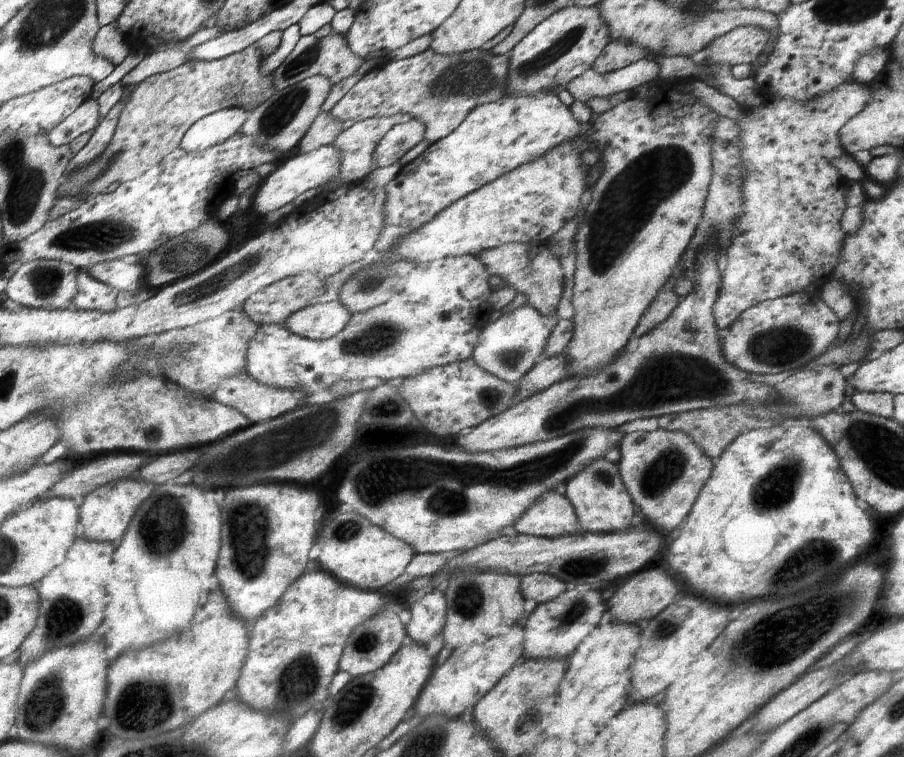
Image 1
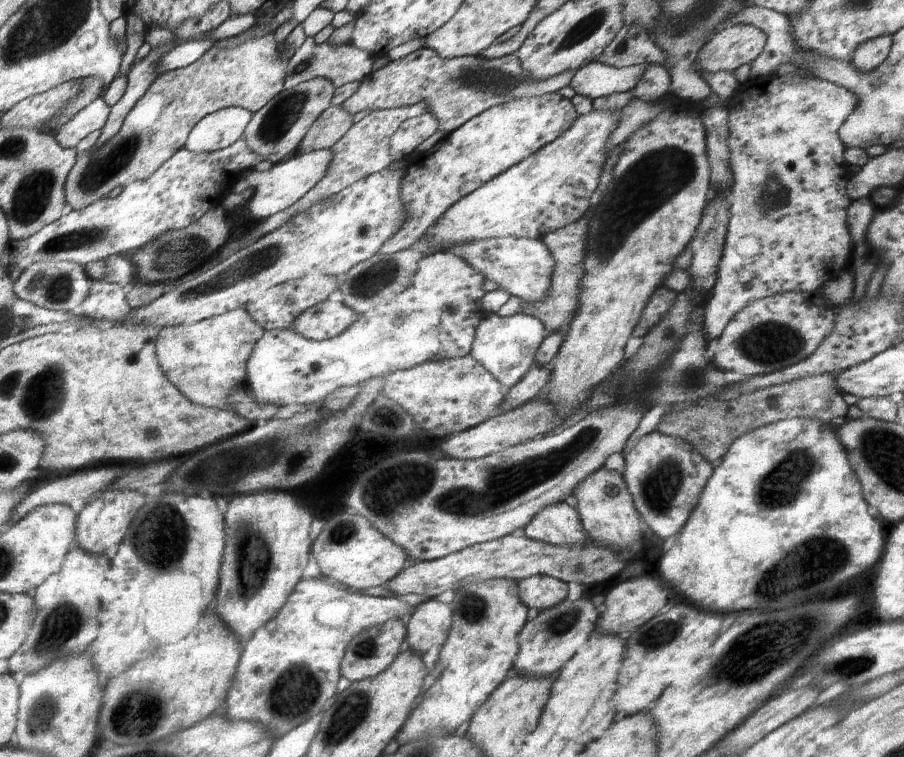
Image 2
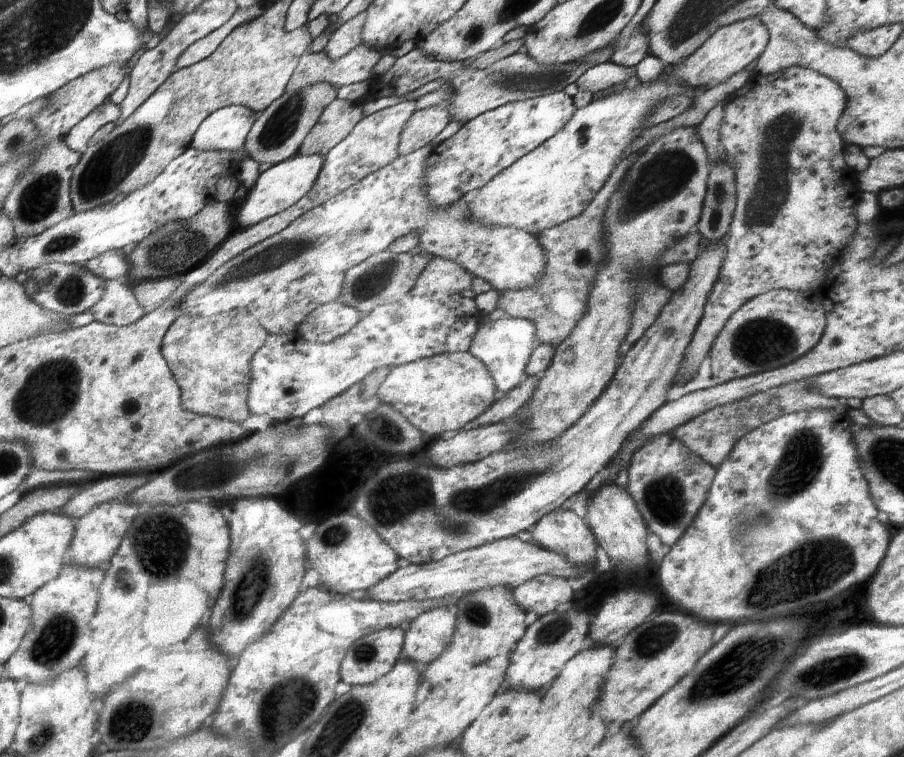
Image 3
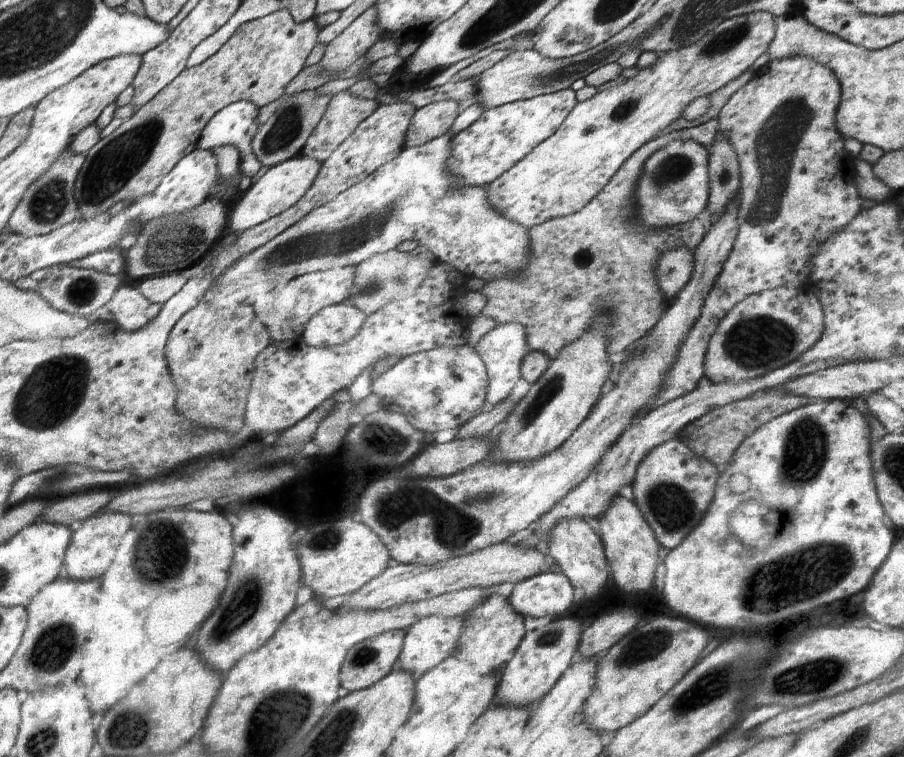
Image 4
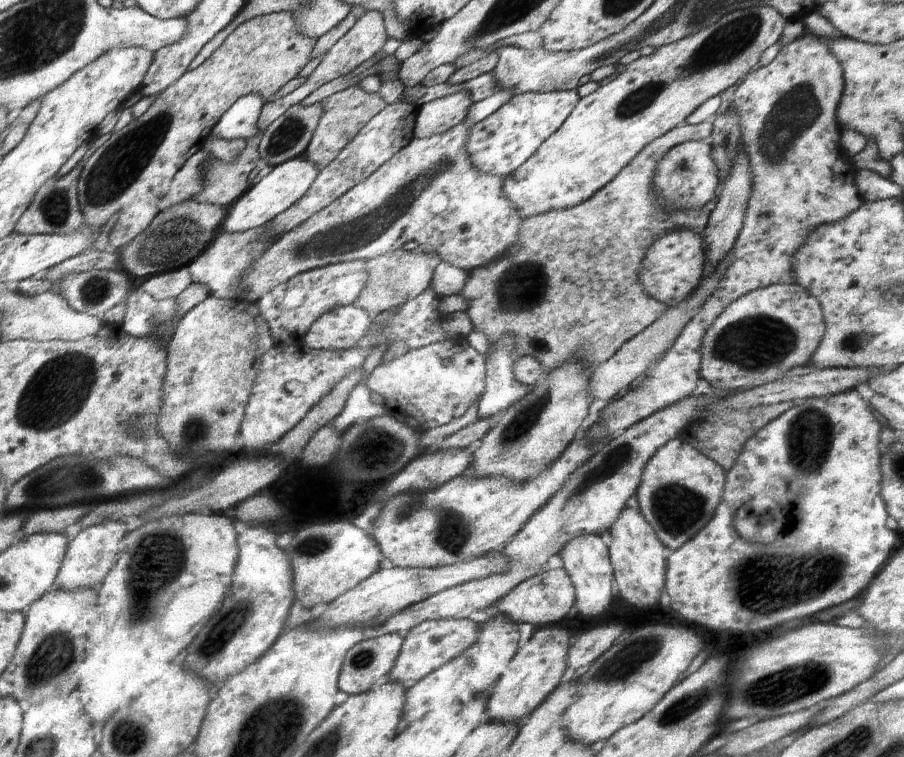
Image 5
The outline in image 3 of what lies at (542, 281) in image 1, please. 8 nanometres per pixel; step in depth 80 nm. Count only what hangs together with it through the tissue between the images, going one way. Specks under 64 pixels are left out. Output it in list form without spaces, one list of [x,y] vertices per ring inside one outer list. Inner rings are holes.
[[[428,144],[406,156],[399,155],[386,167],[374,171],[359,183],[340,192],[334,199],[327,200],[325,204],[314,207],[298,219],[294,219],[283,231],[269,236],[262,243],[255,244],[242,254],[236,255],[234,259],[224,263],[212,275],[207,276],[207,279],[204,279],[195,290],[192,290],[191,294],[183,300],[183,308],[179,314],[212,317],[244,308],[246,311],[252,310],[252,304],[256,304],[260,296],[268,296],[268,292],[272,290],[292,288],[296,280],[306,275],[312,276],[312,273],[318,275],[346,272],[372,255],[385,251],[396,238],[412,231],[418,231],[421,234],[419,244],[425,248],[426,252],[434,257],[459,262],[475,277],[484,278],[486,282],[490,282],[500,293],[531,289],[537,285],[546,271],[547,253],[535,235],[514,227],[492,227],[482,225],[479,221],[472,221],[472,210],[469,204],[472,201],[471,195],[460,199],[456,204],[445,207],[431,204],[430,197],[427,196],[428,170],[430,170],[428,160],[434,154],[434,150],[435,146]]]

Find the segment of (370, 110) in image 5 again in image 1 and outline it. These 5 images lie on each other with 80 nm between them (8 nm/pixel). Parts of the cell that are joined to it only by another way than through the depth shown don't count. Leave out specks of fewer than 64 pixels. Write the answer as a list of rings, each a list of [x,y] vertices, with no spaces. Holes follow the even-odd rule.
[[[330,112],[320,114],[314,123],[311,124],[310,130],[303,136],[302,142],[299,143],[301,153],[307,153],[319,149],[320,147],[333,144],[338,136],[342,133],[341,124],[335,121]]]

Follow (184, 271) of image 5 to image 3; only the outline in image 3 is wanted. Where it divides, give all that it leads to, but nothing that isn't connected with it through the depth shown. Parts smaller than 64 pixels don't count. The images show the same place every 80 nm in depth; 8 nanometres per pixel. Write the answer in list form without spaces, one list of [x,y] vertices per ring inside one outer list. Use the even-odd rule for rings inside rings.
[[[181,276],[148,279],[137,282],[134,290],[140,302],[147,308],[147,312],[151,313],[154,309],[159,309],[173,295],[180,280]]]

